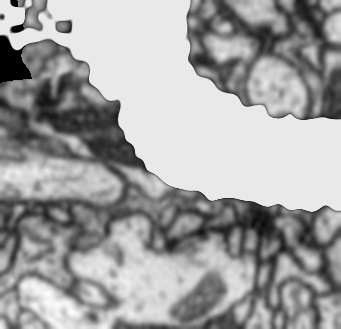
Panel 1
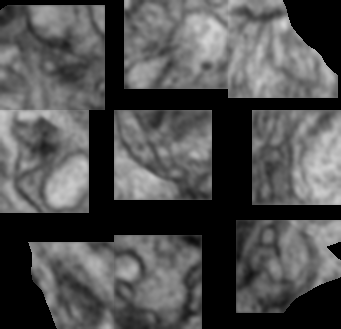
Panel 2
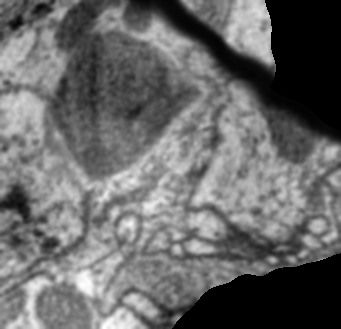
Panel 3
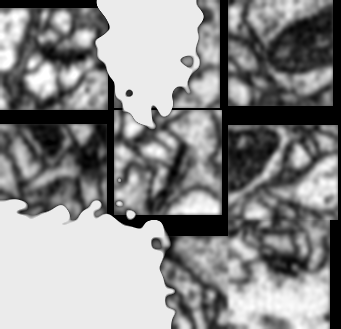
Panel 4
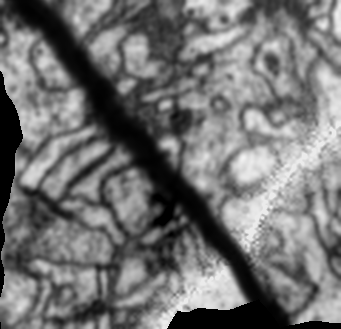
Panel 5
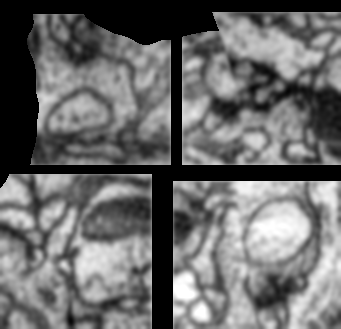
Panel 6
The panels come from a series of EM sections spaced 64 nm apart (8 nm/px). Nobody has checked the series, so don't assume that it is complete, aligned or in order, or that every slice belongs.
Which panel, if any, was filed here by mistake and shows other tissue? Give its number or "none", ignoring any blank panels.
3

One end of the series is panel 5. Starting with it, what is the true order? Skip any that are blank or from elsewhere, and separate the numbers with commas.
5, 2, 6, 4, 1

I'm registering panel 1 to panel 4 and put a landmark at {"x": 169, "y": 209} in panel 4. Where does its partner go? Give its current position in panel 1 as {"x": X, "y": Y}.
{"x": 295, "y": 71}

